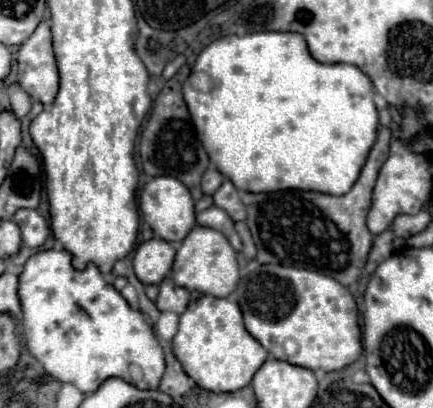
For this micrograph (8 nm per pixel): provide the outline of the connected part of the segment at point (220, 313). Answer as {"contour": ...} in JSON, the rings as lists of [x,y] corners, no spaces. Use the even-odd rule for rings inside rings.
{"contour":[[[208,294],[192,300],[186,312],[180,316],[180,326],[172,340],[172,348],[186,374],[200,388],[212,392],[234,392],[244,388],[268,358],[268,352],[262,348],[262,344],[244,328],[238,304]]]}

